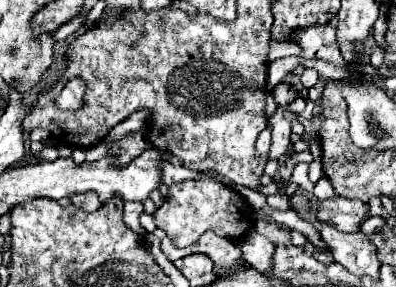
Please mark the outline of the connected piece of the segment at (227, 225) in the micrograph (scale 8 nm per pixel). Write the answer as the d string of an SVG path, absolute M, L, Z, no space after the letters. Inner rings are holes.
M194 178L172 184L168 198L154 212L156 226L162 228L178 248L194 244L198 236L202 236L206 230L212 230L222 238L240 240L246 234L246 220L254 220L254 210L248 210L246 198L242 198L236 190L210 178ZM200 186L202 186L202 202L200 202Z

